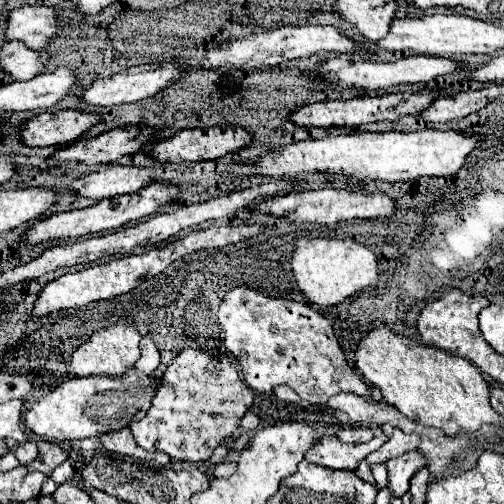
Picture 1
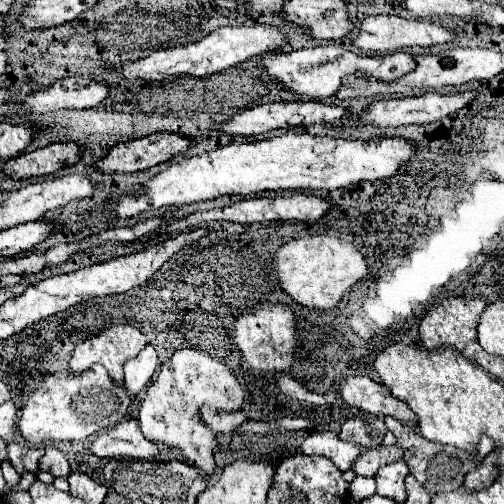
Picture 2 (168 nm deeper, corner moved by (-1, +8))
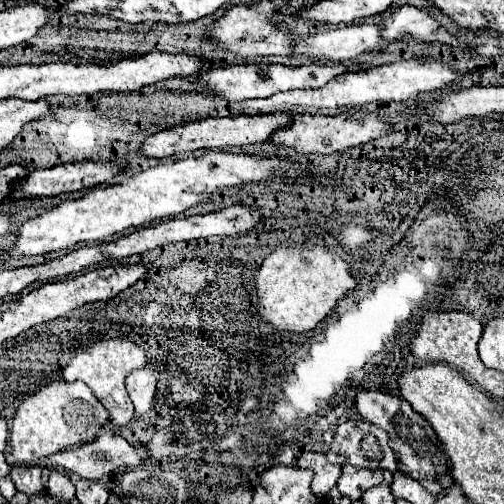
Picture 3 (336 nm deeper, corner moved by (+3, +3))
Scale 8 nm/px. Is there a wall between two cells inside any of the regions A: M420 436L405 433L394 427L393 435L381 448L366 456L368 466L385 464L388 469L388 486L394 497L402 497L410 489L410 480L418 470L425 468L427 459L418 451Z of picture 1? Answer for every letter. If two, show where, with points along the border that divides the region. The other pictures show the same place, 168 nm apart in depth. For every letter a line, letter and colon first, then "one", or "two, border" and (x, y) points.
A: two, border (417, 449), (405, 451), (384, 463)

